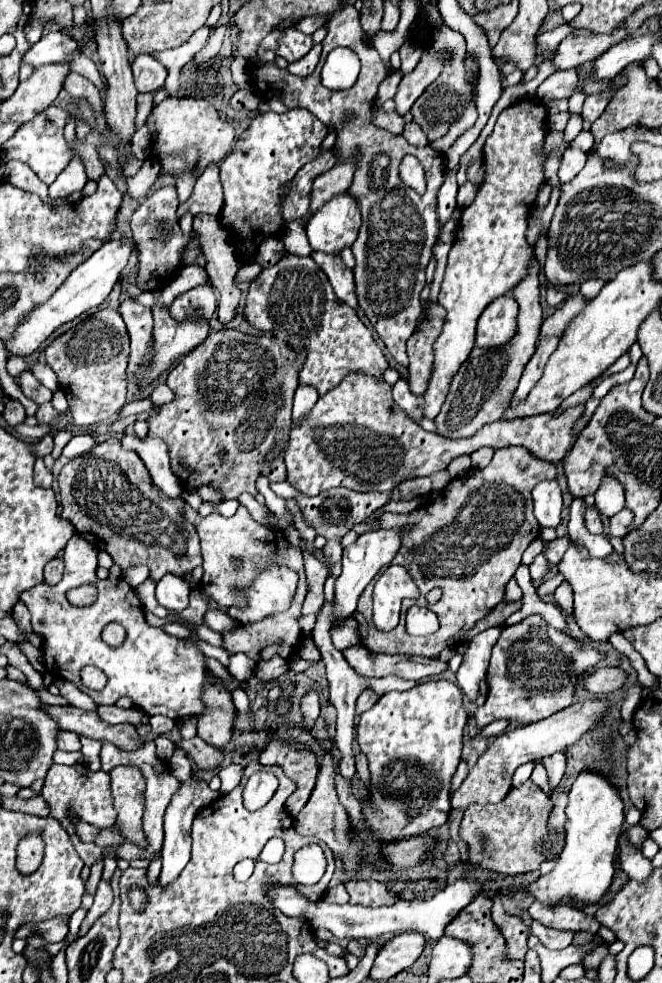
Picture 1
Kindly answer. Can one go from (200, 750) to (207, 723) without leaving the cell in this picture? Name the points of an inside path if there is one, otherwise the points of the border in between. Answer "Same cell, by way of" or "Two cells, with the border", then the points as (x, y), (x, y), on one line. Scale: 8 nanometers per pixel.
Two cells, with the border (197, 735), (200, 738), (202, 738), (202, 740), (205, 740), (210, 746), (213, 746), (214, 748), (224, 751)

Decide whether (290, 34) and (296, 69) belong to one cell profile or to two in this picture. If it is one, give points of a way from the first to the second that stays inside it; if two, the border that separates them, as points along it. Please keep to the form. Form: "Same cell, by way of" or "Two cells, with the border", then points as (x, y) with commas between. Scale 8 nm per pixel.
Two cells, with the border (289, 63), (300, 61), (310, 52), (315, 44)

